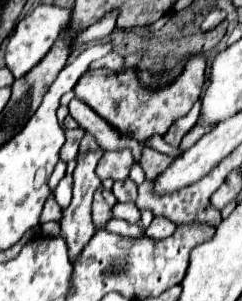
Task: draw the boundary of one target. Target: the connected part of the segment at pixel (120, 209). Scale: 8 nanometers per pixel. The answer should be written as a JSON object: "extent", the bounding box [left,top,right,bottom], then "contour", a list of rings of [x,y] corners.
{"extent":[112,203,140,223],"contour":[[[116,203],[112,207],[112,215],[118,219],[126,219],[128,223],[136,223],[140,219],[140,209],[136,203]]]}

